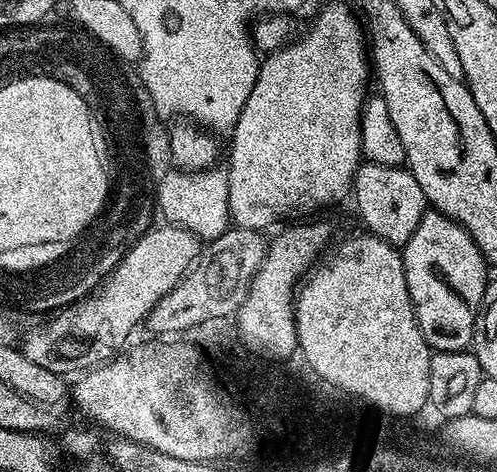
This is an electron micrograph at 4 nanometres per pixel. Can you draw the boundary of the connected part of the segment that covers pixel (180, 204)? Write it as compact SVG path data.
M212 167L205 177L176 177L156 182L155 205L166 222L194 233L202 242L214 241L230 228L229 220L229 175L224 168Z

